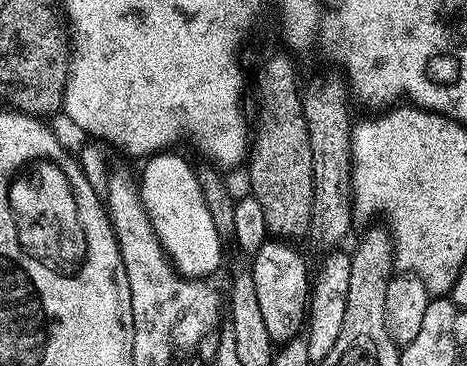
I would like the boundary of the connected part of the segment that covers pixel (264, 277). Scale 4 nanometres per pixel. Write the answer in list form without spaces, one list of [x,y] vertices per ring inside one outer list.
[[[268,241],[252,256],[252,265],[248,270],[252,281],[256,281],[256,298],[260,300],[260,313],[264,316],[264,326],[268,329],[268,336],[274,345],[281,345],[297,339],[303,334],[304,322],[308,317],[310,288],[312,275],[306,272],[306,259],[298,251],[293,251],[291,244],[286,241]]]

